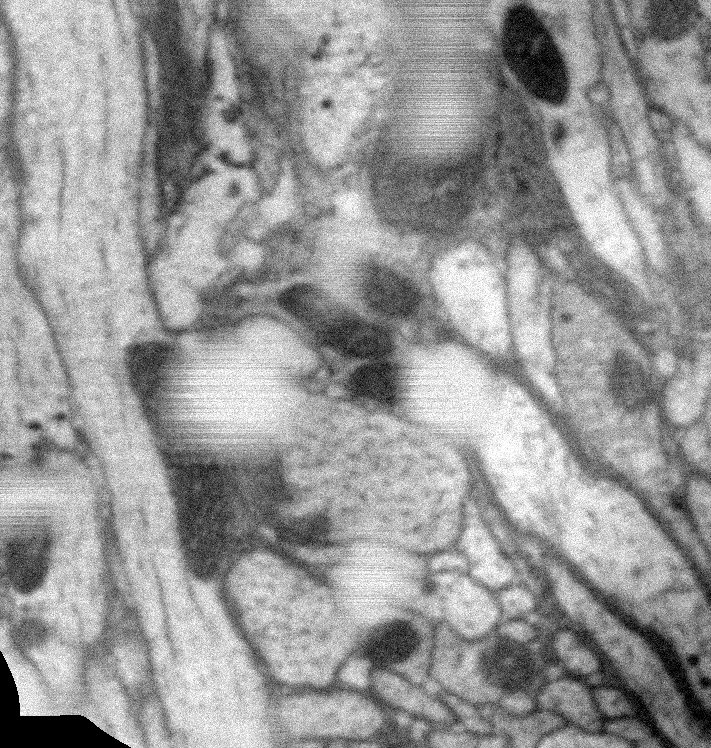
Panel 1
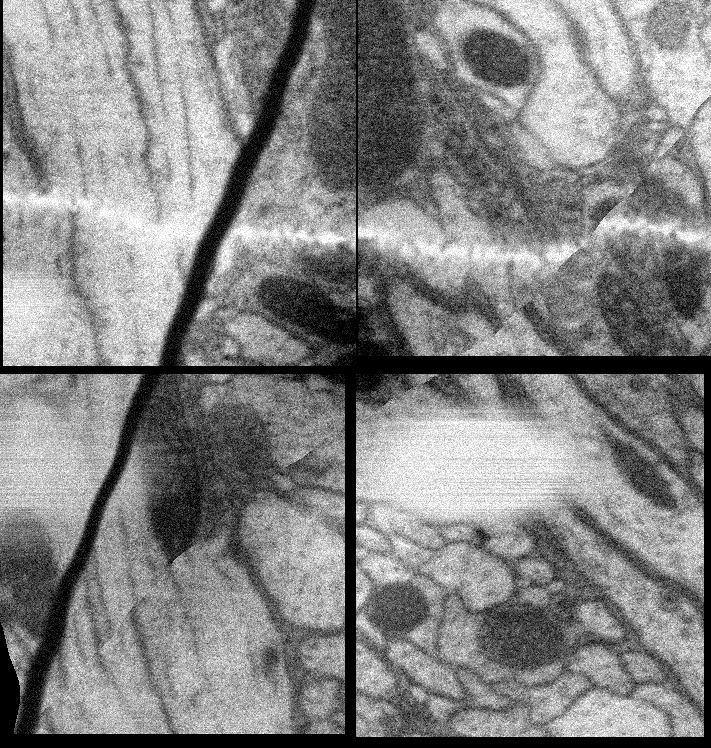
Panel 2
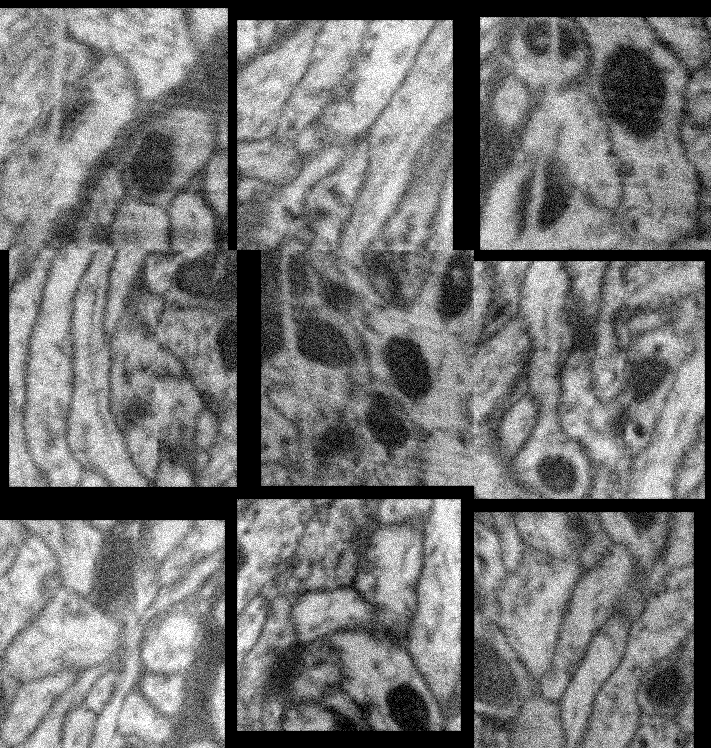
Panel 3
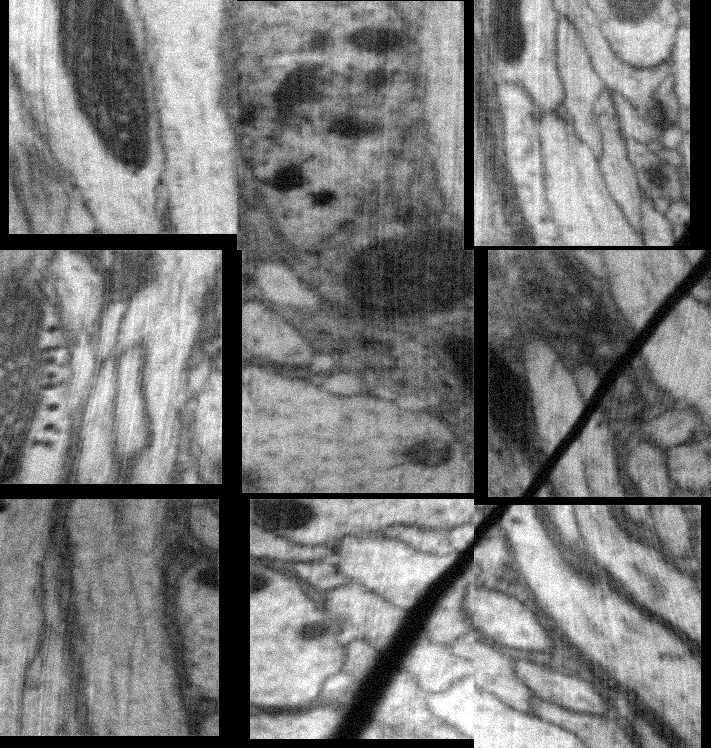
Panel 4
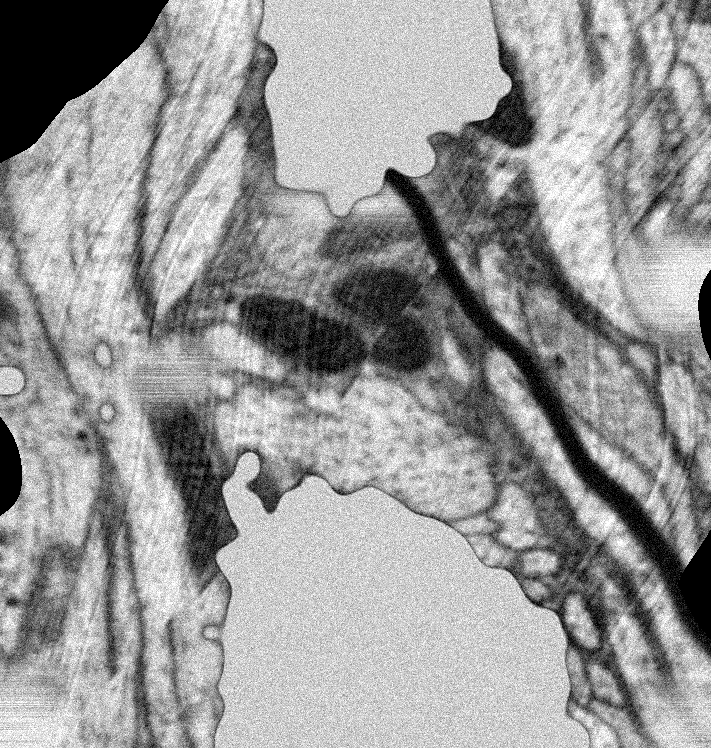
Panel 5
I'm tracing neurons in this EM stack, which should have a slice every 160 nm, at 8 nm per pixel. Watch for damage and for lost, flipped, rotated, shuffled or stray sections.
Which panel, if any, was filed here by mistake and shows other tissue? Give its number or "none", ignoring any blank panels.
3

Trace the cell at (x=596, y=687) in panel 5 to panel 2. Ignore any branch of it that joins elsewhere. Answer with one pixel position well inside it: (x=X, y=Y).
(x=646, y=668)

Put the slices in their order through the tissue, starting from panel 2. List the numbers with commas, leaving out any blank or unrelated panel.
2, 1, 5, 4

